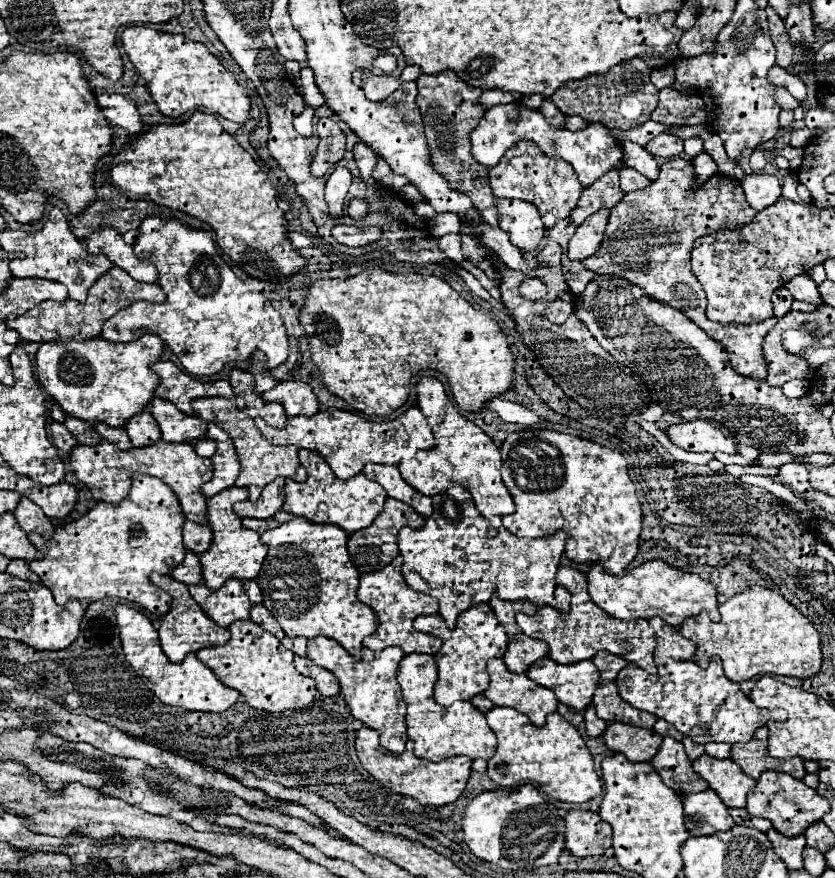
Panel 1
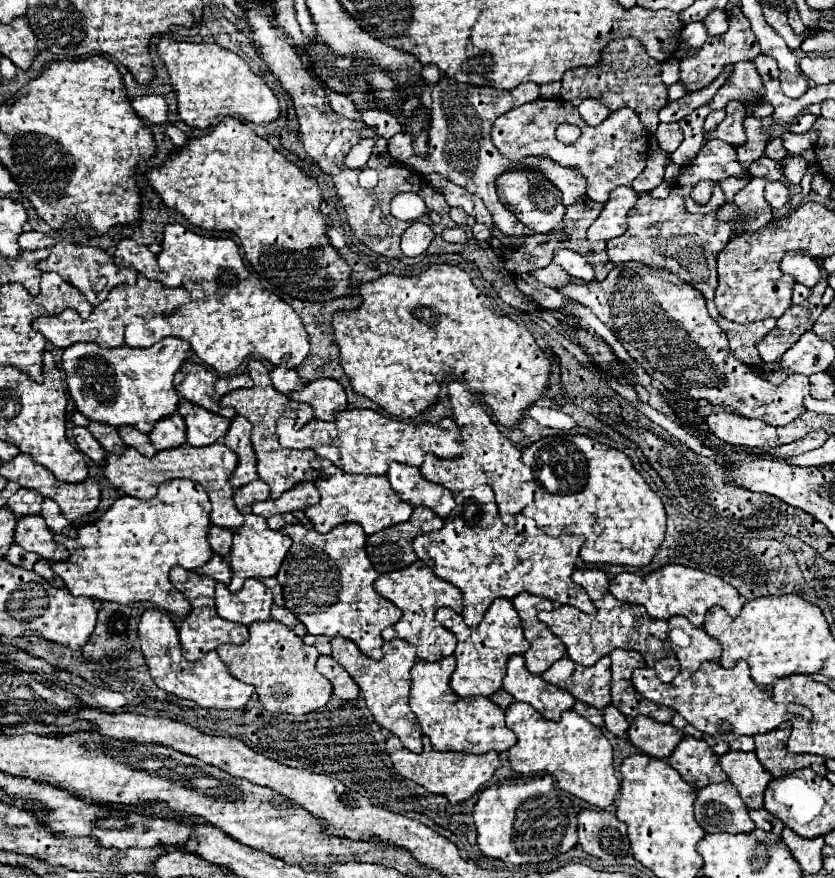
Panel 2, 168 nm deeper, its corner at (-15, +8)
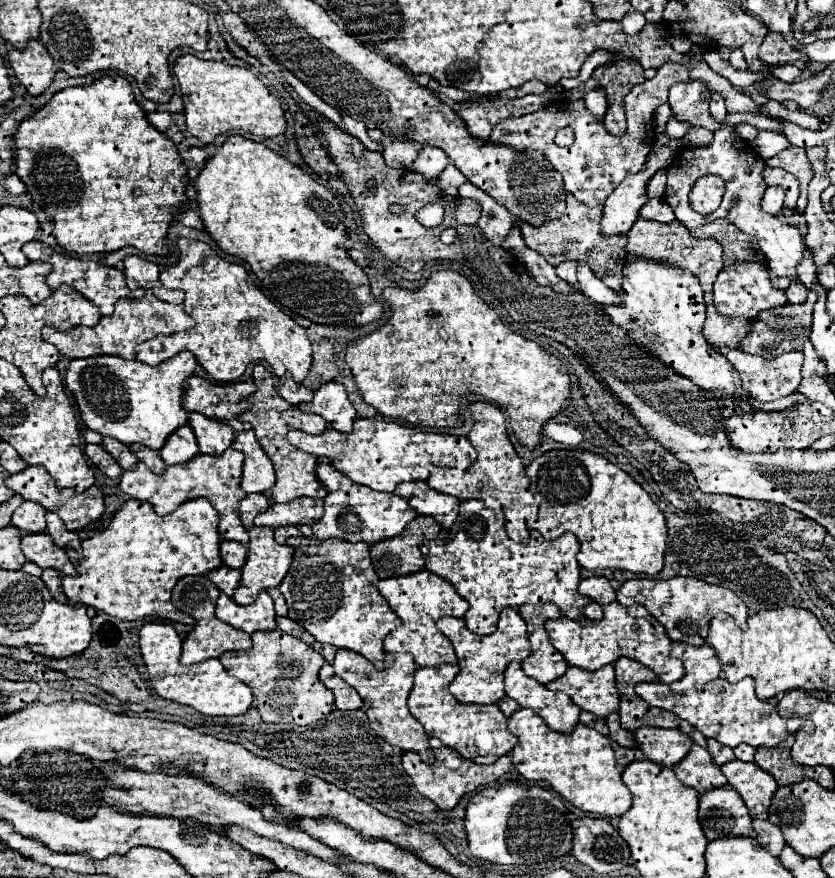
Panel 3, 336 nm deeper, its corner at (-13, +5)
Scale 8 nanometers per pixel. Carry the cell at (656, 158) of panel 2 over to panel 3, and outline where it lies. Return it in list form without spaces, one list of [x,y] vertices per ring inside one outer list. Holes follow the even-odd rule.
[[[658,171],[656,177],[650,179],[650,185],[648,185],[648,197],[662,197],[666,189],[666,171]]]

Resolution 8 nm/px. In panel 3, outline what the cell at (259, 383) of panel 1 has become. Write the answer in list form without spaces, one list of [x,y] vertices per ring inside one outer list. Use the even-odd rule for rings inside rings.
[[[288,379],[288,381],[278,389],[278,393],[280,393],[280,397],[284,397],[284,399],[286,399],[288,403],[292,403],[292,405],[310,403],[312,397],[314,397],[314,393],[312,393],[308,387],[298,385],[298,383],[294,383],[292,379]]]

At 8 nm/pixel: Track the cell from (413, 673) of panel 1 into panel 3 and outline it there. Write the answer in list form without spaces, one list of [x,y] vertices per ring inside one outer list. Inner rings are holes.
[[[440,665],[440,667],[424,667],[424,669],[418,669],[416,671],[416,679],[414,679],[414,687],[412,687],[410,697],[408,697],[410,713],[422,723],[422,727],[426,729],[426,733],[430,737],[438,737],[446,747],[456,749],[464,759],[470,759],[474,763],[494,763],[498,757],[508,755],[514,749],[514,745],[518,743],[518,737],[508,731],[508,719],[498,709],[498,705],[468,705],[466,707],[466,705],[458,703],[450,695],[448,685],[452,683],[452,679],[456,677],[458,671],[460,671],[458,665]]]

